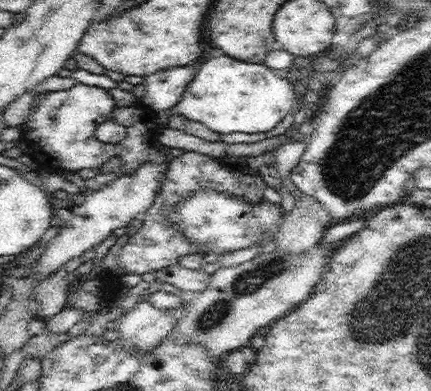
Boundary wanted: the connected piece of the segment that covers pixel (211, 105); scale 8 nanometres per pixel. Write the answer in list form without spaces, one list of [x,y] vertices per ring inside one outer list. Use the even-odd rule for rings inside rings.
[[[228,55],[208,59],[200,65],[200,69],[194,75],[194,81],[185,89],[184,96],[173,105],[173,114],[180,114],[190,121],[200,121],[206,127],[217,133],[267,133],[274,128],[297,106],[300,95],[297,90],[286,81],[274,75],[274,71],[266,65],[247,63],[233,59]]]

